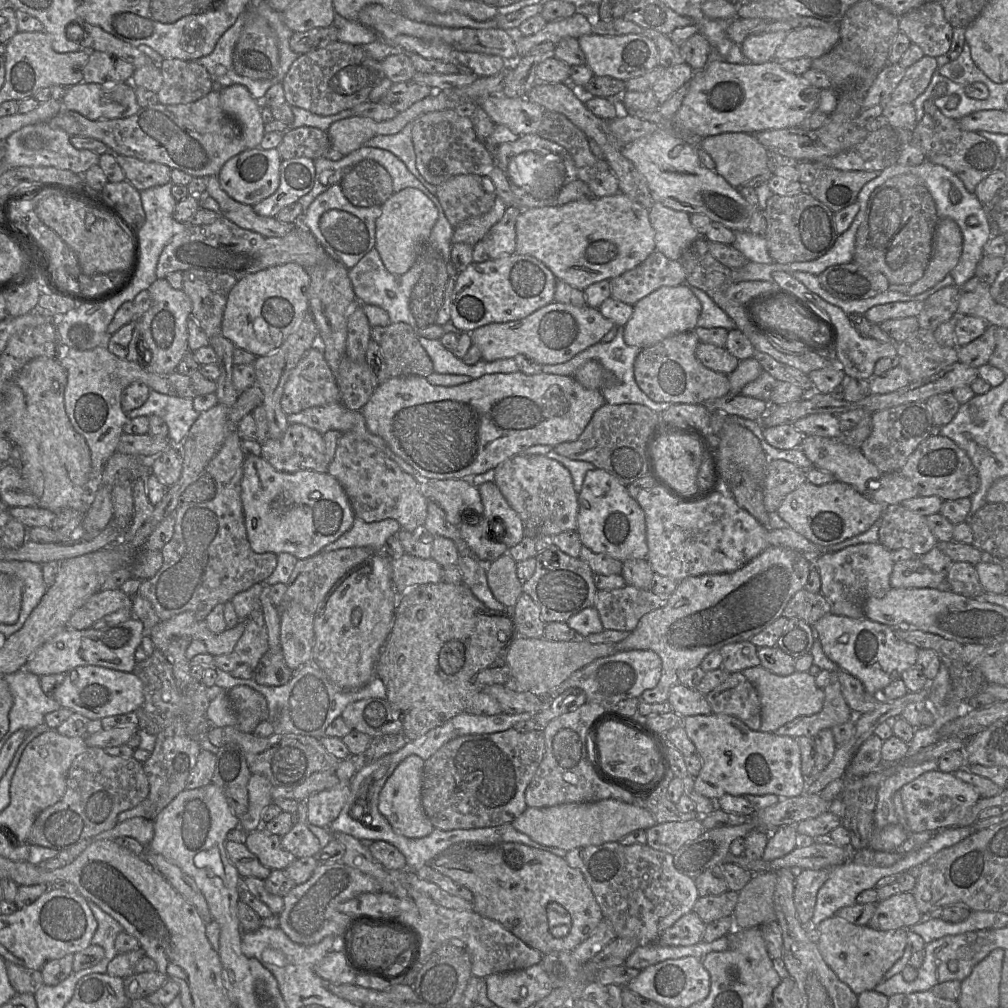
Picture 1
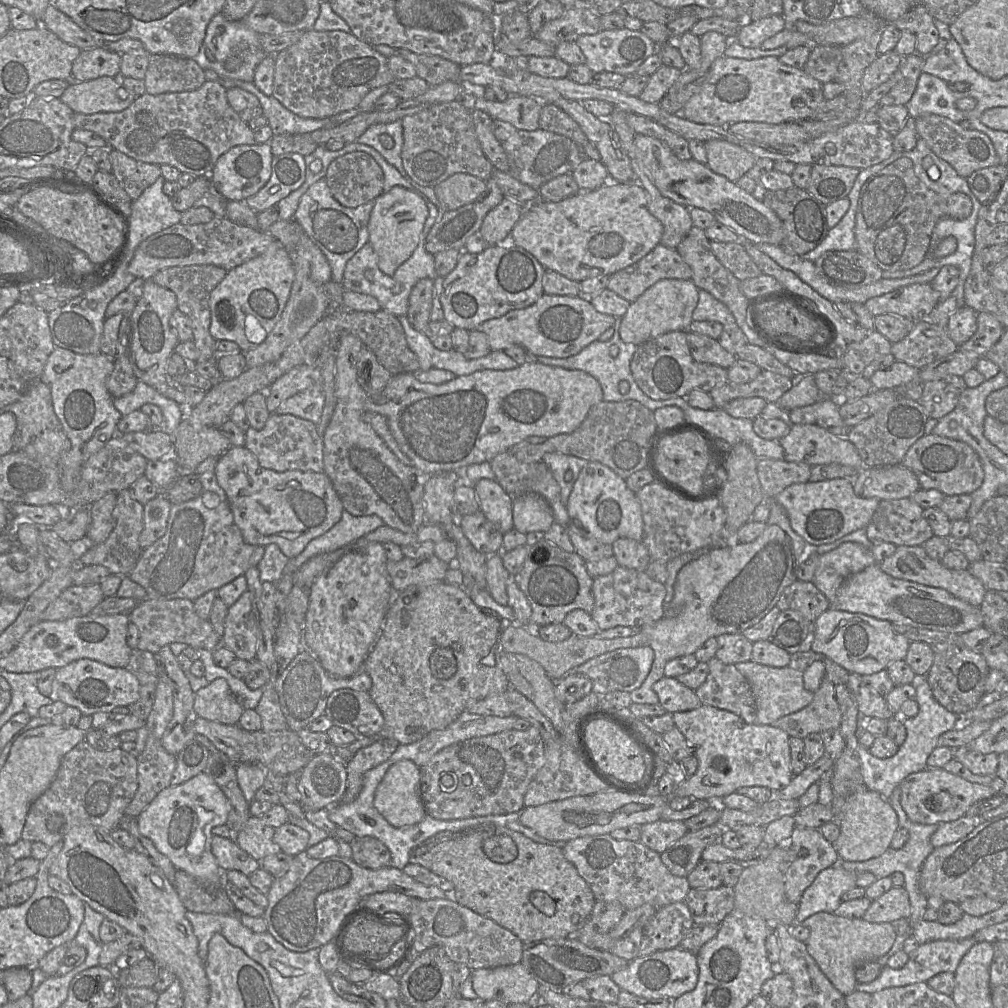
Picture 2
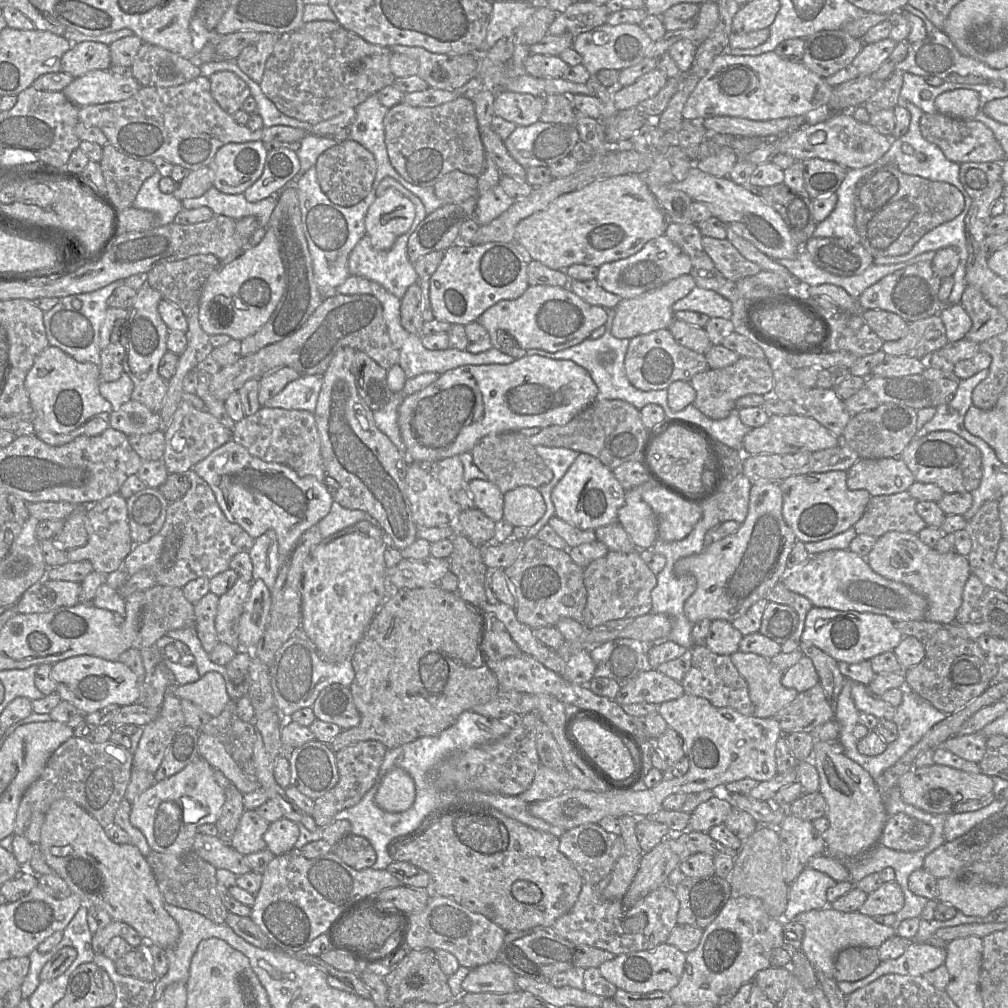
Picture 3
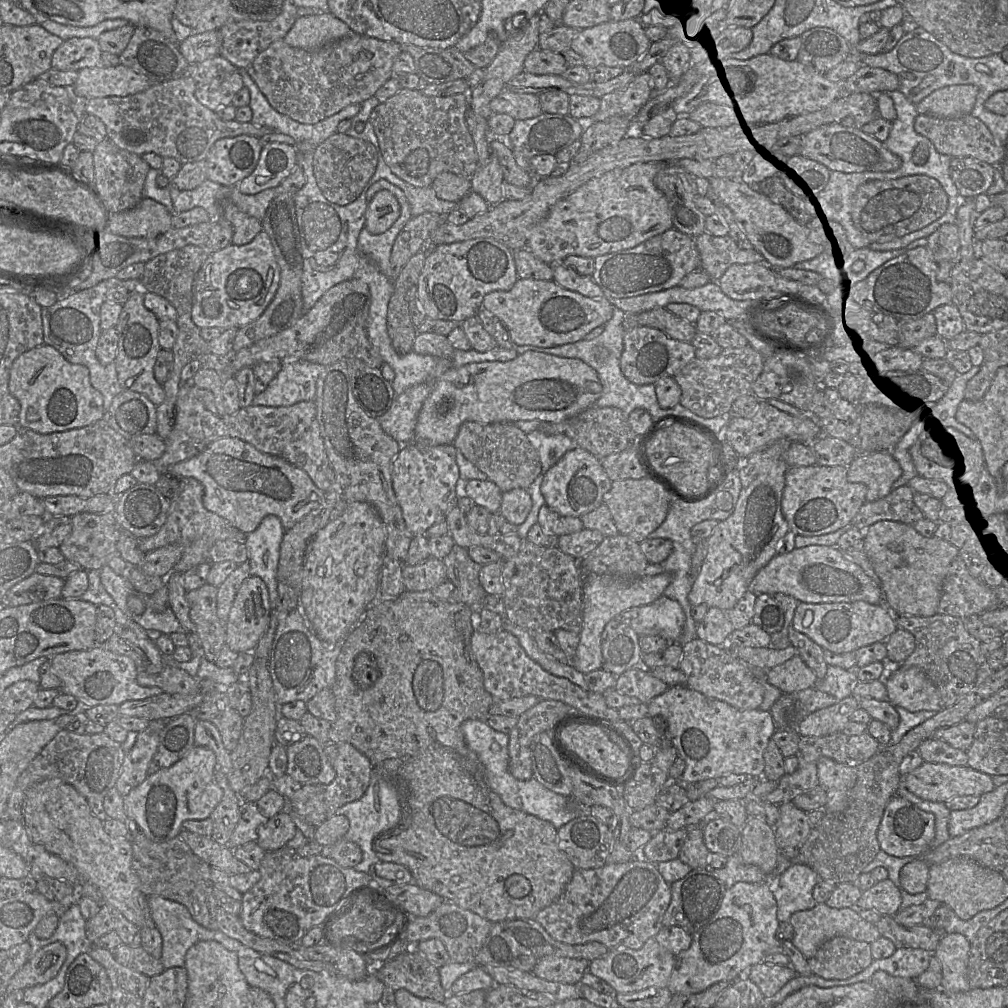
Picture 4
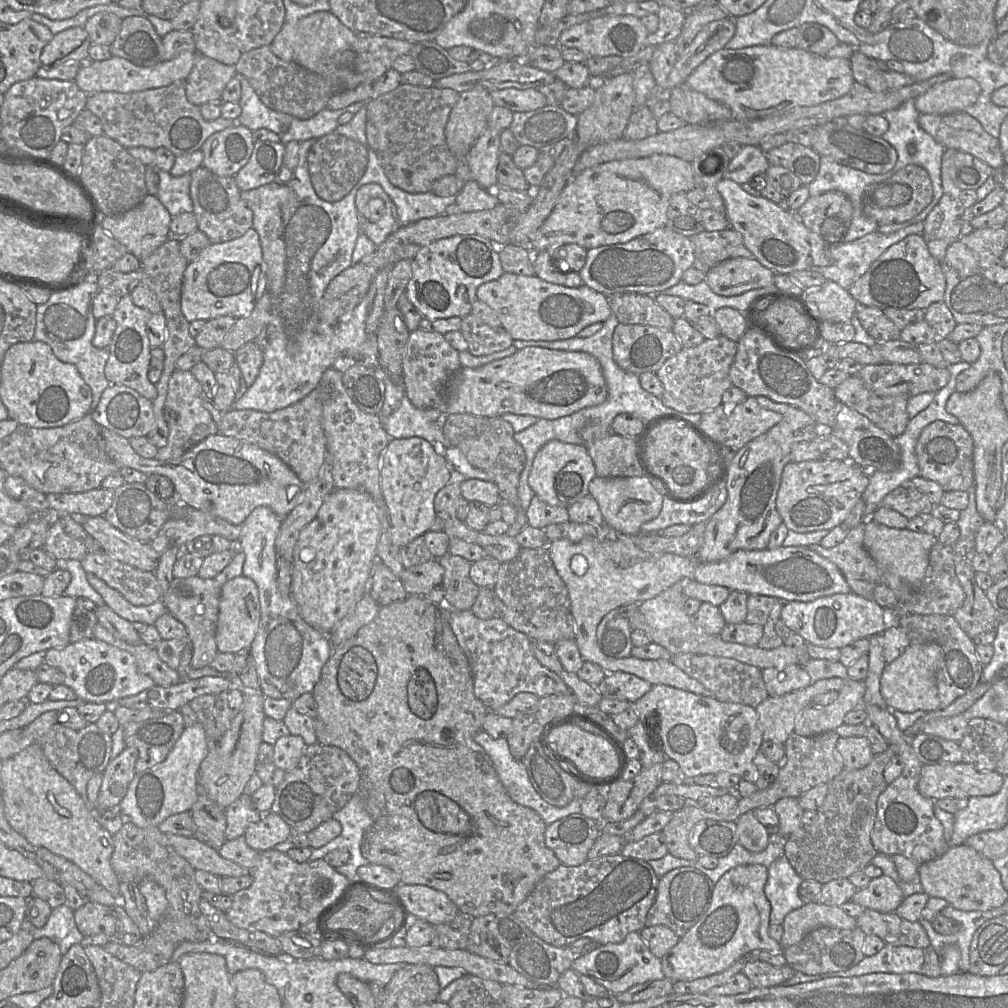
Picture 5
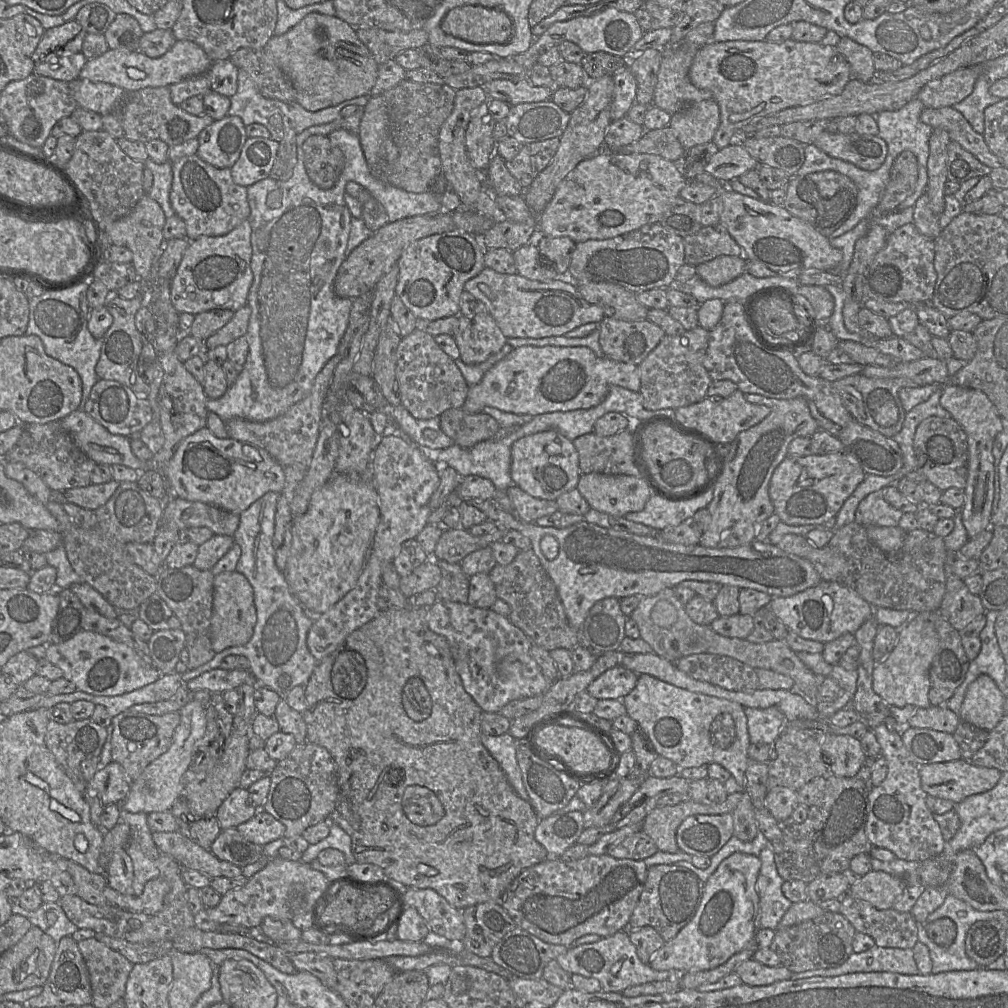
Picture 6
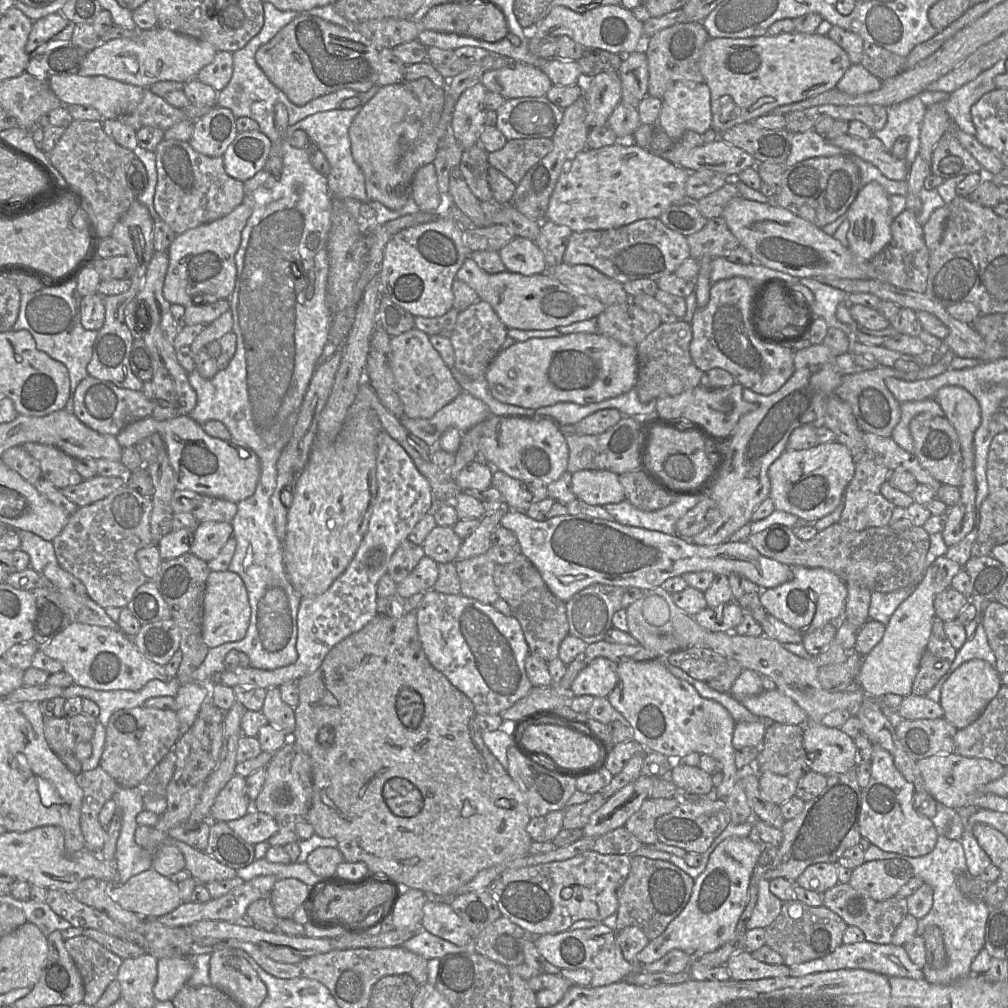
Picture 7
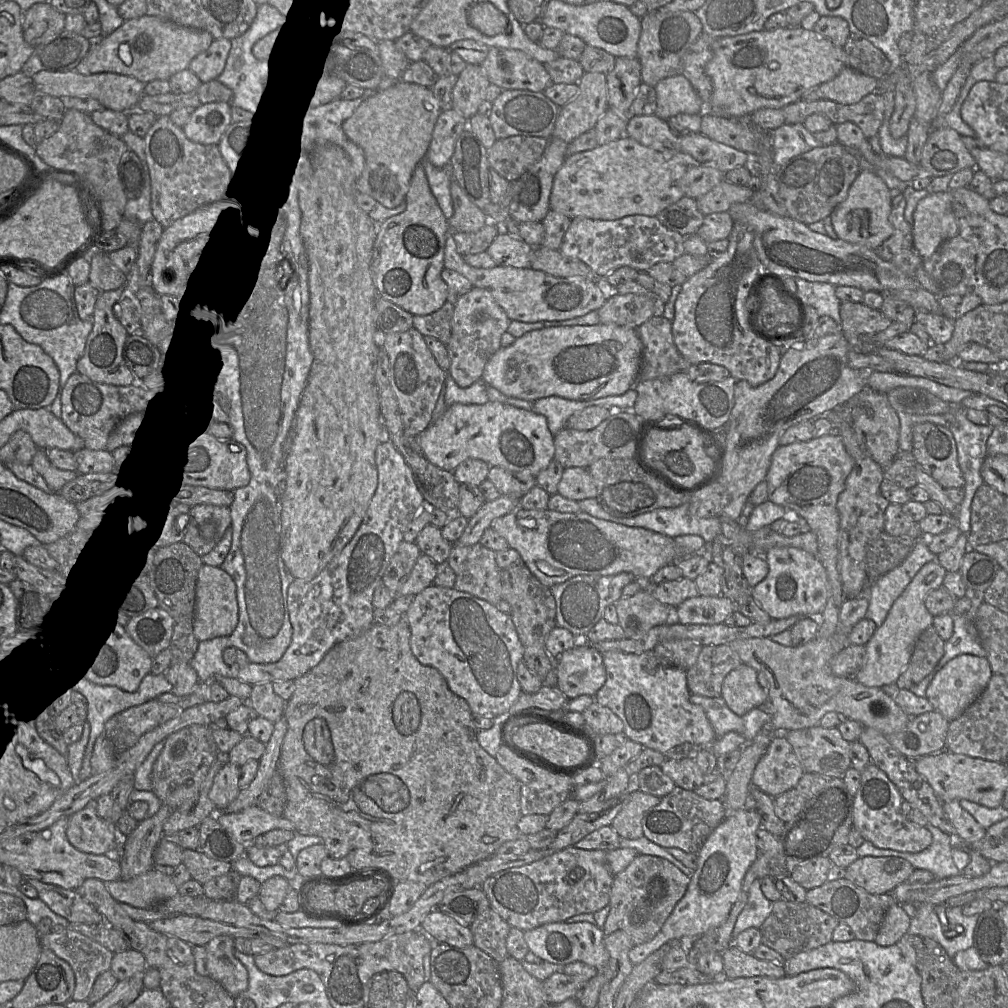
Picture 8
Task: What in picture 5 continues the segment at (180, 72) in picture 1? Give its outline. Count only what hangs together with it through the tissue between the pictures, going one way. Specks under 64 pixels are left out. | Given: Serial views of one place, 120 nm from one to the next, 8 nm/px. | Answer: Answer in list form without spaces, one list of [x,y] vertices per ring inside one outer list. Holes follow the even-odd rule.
[[[129,16],[122,20],[121,30],[110,51],[113,56],[143,67],[165,61],[162,37],[151,22],[141,16]]]

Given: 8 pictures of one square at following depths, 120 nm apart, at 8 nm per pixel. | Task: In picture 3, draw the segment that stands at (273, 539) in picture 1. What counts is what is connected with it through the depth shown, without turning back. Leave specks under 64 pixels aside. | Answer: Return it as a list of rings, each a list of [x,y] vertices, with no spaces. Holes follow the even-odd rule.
[[[233,439],[196,463],[192,469],[210,486],[219,507],[231,523],[238,524],[254,539],[268,530],[275,531],[281,564],[289,558],[301,535],[317,525],[329,513],[333,502],[325,483],[319,482],[312,476],[300,476],[286,465],[265,462],[251,455],[245,447]]]

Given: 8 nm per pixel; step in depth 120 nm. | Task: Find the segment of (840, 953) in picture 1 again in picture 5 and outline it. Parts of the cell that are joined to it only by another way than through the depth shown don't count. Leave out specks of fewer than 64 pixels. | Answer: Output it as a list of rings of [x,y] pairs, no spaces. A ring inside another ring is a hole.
[[[818,902],[806,903],[791,911],[783,921],[783,935],[780,943],[784,948],[799,943],[809,932],[820,927],[852,930],[857,920],[848,916],[838,906]]]

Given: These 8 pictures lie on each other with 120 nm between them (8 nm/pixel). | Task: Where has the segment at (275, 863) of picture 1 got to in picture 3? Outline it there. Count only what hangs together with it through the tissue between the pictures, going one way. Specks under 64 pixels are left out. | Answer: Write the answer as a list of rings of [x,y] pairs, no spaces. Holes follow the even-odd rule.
[[[245,810],[230,845],[243,855],[266,849],[263,839],[269,822],[255,810]]]

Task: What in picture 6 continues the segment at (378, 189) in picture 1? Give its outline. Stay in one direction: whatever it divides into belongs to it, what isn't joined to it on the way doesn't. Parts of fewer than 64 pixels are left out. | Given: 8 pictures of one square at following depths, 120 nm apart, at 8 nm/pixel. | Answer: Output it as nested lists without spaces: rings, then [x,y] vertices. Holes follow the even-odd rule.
[[[312,135],[303,144],[304,165],[310,180],[323,190],[331,189],[344,168],[342,150],[331,143],[329,136]]]

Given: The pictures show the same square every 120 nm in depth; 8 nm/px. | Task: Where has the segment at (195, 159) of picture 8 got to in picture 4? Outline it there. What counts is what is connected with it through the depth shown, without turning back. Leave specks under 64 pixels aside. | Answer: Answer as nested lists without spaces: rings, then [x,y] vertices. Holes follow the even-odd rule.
[[[231,201],[221,203],[221,219],[233,227],[233,245],[245,245],[262,231],[261,221],[240,211]]]

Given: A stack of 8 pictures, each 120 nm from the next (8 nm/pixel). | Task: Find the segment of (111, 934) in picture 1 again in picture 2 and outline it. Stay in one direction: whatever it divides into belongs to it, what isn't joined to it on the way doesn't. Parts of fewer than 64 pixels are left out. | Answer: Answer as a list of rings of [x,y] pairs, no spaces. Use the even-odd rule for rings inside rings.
[[[84,903],[83,922],[75,938],[70,941],[77,943],[87,951],[85,961],[75,967],[77,972],[99,965],[99,955],[104,944],[100,939],[99,929],[105,919],[106,917],[103,914],[95,911],[87,903]]]

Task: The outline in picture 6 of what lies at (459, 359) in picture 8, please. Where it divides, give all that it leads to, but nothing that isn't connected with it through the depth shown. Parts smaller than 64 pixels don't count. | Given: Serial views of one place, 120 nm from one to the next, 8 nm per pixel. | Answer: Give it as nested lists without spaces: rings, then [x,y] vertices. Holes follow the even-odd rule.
[[[488,312],[474,316],[459,315],[459,326],[453,337],[460,359],[469,365],[486,361],[498,353],[508,339]]]

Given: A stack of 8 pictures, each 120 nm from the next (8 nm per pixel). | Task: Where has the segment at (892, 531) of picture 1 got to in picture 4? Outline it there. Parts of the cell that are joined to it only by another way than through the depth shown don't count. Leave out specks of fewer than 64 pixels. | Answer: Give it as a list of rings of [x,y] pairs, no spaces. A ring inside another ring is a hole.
[[[903,485],[892,489],[881,499],[865,502],[850,522],[851,526],[865,531],[872,524],[882,520],[914,524],[925,518],[913,502],[914,493],[908,485]]]

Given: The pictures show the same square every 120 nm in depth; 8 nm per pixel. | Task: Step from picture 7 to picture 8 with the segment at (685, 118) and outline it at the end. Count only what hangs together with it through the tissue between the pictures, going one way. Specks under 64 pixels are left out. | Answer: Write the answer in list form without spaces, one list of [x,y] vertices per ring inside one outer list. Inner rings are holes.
[[[682,75],[664,78],[654,88],[657,97],[655,115],[662,120],[667,121],[681,113],[701,115],[704,112],[702,100]]]

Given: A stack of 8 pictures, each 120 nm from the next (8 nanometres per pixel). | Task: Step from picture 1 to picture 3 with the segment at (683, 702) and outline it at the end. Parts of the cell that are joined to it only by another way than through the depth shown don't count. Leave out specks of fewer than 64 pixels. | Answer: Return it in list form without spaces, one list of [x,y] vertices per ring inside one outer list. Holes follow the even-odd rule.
[[[654,669],[641,671],[635,677],[635,688],[645,702],[656,705],[685,694],[680,682]]]

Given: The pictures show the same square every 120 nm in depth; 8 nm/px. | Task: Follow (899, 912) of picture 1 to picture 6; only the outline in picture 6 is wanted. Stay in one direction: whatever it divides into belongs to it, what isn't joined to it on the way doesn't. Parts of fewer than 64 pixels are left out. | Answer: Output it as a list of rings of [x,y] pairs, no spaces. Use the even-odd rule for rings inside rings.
[[[872,869],[858,882],[850,885],[849,894],[867,901],[879,910],[886,910],[893,908],[906,887],[907,884],[902,878]]]

